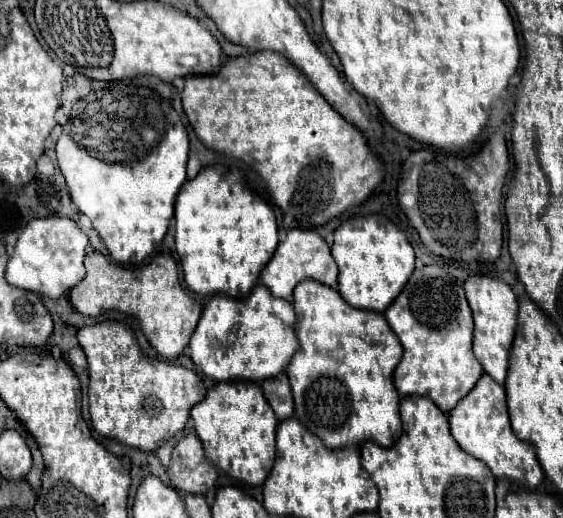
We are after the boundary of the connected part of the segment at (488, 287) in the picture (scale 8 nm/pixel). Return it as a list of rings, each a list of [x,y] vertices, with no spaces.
[[[488,276],[468,278],[464,290],[474,316],[474,356],[494,382],[504,384],[508,374],[508,358],[518,326],[518,298],[514,296],[508,284]]]

